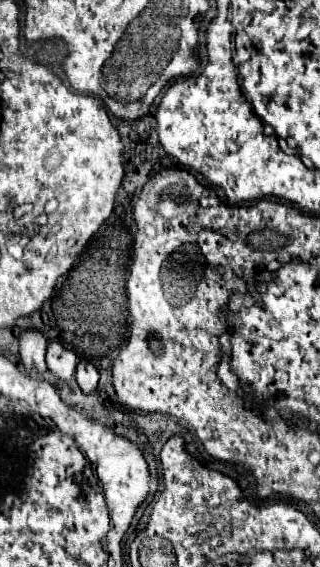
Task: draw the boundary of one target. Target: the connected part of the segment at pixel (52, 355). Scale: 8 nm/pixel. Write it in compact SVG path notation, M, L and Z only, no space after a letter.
M51 339L47 343L47 367L59 381L69 381L75 377L77 361L79 361L77 353L63 347L59 341Z

